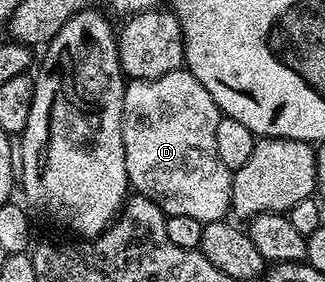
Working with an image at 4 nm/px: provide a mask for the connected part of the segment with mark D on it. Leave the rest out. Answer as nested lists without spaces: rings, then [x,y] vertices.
[[[188,70],[163,74],[154,80],[129,80],[125,86],[121,125],[132,191],[158,204],[166,216],[187,214],[199,218],[204,225],[226,219],[231,212],[233,181],[231,170],[223,166],[216,149],[216,127],[222,115],[211,94]]]

